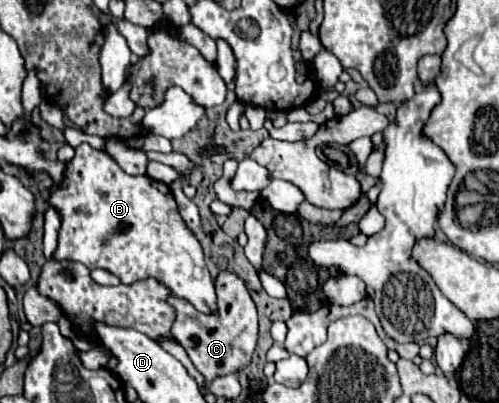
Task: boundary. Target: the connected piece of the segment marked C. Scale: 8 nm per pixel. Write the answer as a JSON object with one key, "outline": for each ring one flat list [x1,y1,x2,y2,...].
{"outline":[[221,270,215,278,217,292,217,312,215,314,199,314,191,302,183,302,183,298,169,296,167,302,175,308,177,318,171,326,171,336,185,348,193,366,203,374,205,386,211,384,217,376,235,374,251,362,251,356,257,346,257,308,245,286,245,282,227,270]]}

